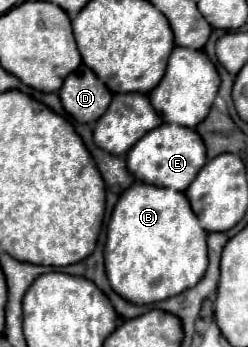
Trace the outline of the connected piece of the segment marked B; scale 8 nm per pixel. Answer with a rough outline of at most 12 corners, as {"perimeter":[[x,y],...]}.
{"perimeter":[[132,183],[106,233],[130,303],[194,287],[206,237],[186,195]]}

